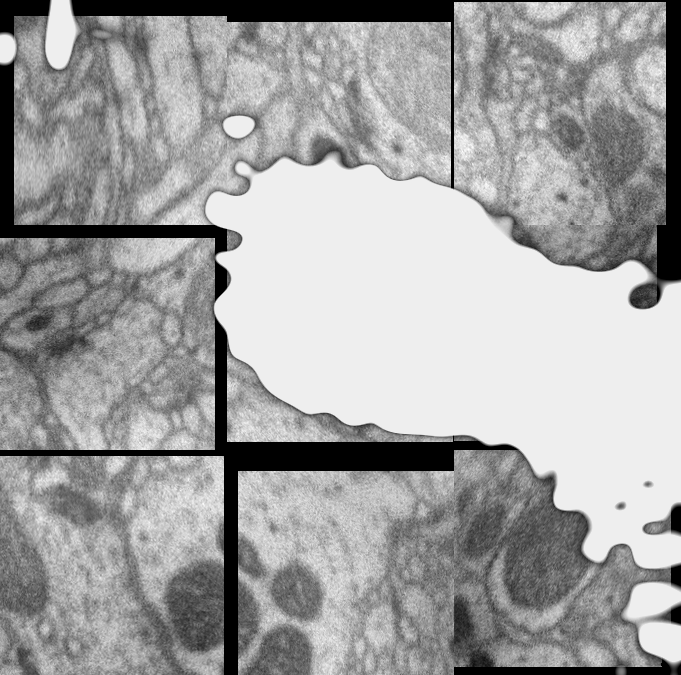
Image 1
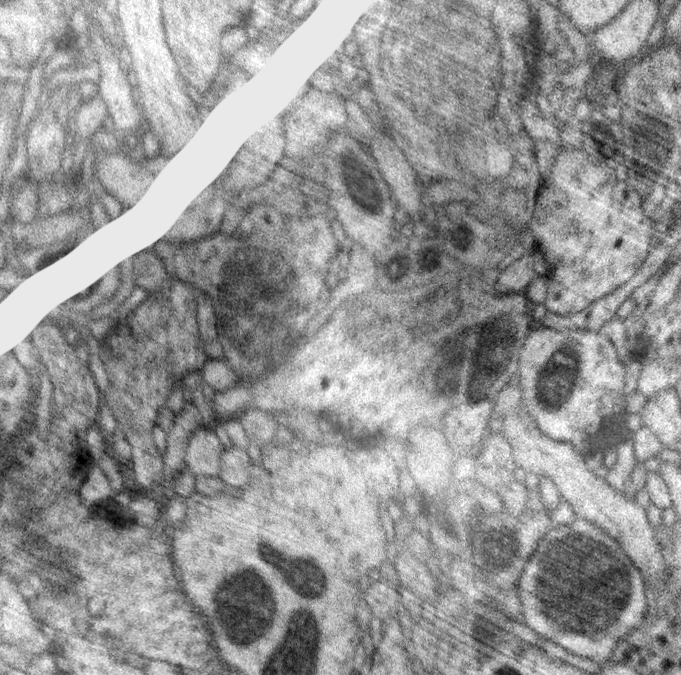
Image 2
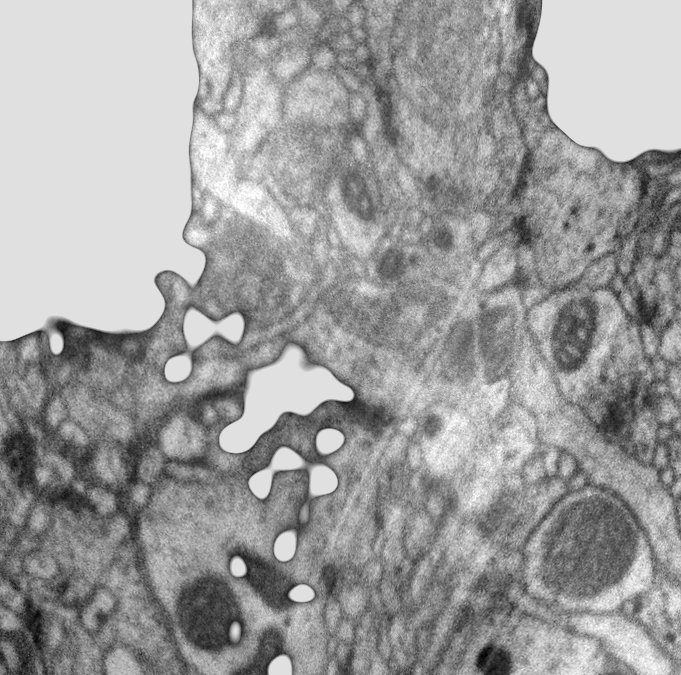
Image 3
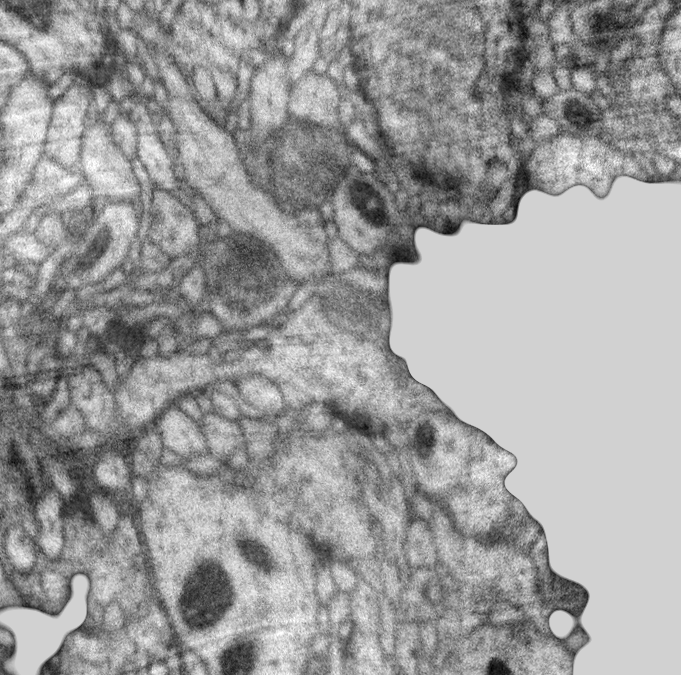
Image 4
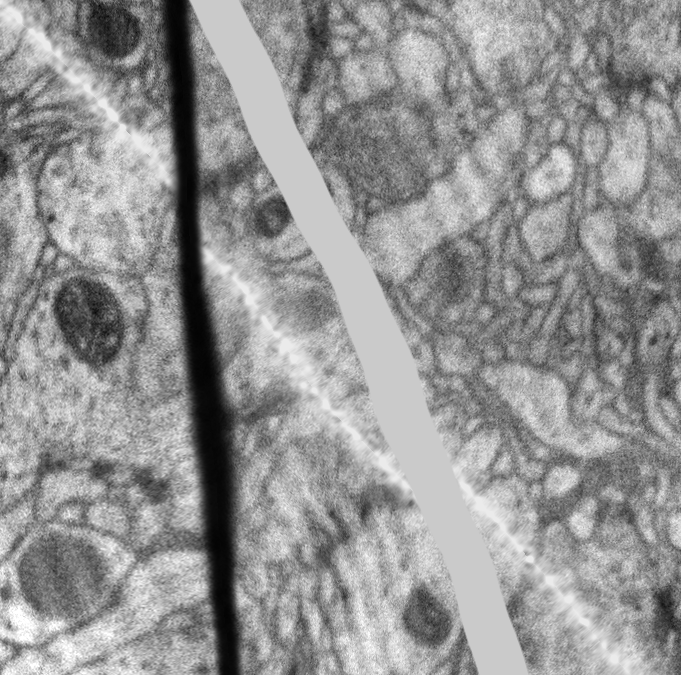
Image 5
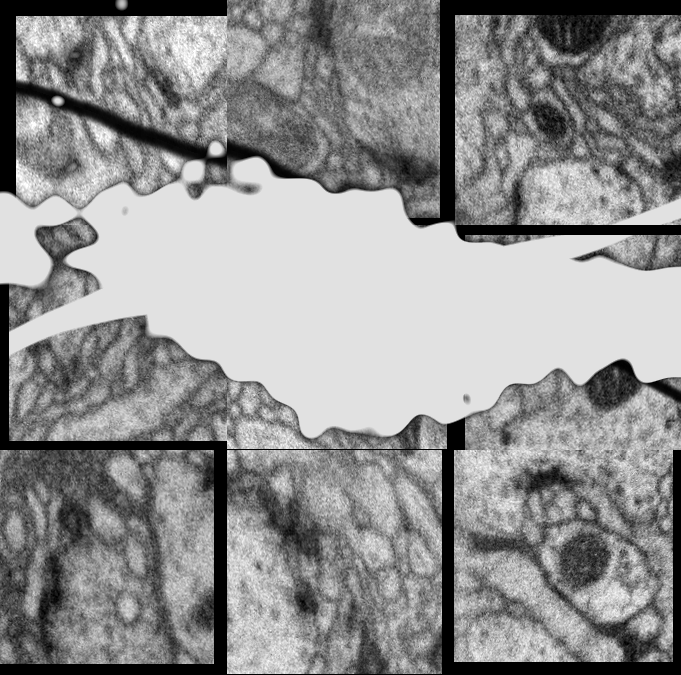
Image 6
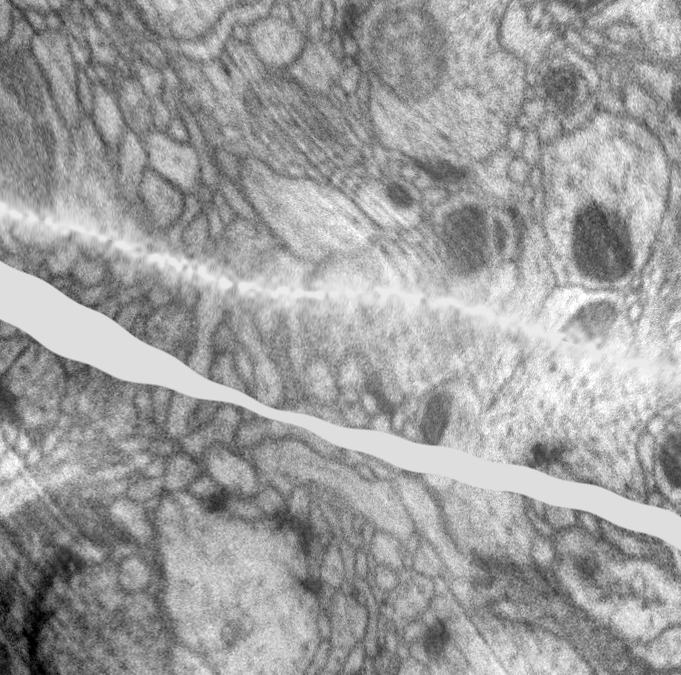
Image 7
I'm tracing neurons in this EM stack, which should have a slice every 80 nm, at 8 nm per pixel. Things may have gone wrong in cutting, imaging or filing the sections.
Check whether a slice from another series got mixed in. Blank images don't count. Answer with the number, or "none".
none

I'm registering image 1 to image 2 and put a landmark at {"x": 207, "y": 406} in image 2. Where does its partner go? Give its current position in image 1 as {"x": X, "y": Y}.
{"x": 163, "y": 392}

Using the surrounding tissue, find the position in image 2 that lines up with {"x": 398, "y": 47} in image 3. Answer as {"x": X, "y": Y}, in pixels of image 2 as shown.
{"x": 386, "y": 53}

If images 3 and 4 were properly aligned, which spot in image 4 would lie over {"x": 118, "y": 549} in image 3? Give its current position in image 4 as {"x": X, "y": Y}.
{"x": 125, "y": 557}

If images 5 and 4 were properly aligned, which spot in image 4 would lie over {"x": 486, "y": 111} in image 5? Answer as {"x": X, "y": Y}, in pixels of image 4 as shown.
{"x": 218, "y": 122}

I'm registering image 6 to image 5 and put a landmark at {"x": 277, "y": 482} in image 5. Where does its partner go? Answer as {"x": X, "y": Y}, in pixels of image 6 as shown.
{"x": 341, "y": 482}

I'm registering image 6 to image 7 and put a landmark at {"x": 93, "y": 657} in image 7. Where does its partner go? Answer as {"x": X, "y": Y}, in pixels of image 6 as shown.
{"x": 105, "y": 640}

